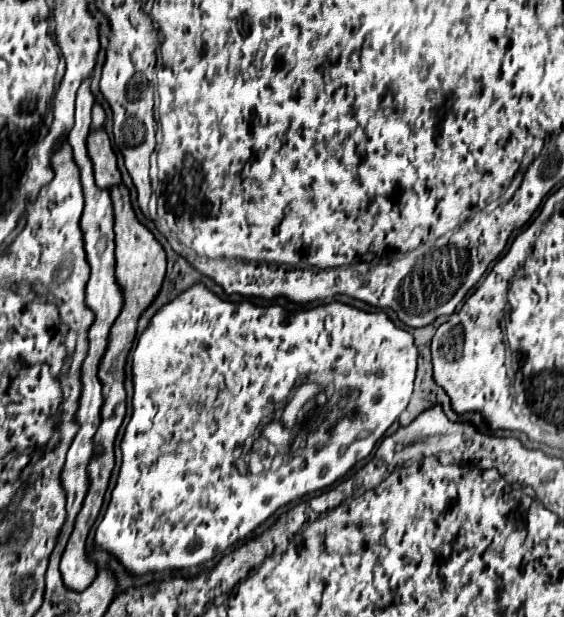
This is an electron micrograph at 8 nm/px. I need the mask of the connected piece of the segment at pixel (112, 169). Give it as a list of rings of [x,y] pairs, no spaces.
[[[104,129],[90,131],[88,135],[88,155],[94,163],[94,179],[100,189],[112,189],[122,183],[120,171],[116,167],[116,155],[112,151],[110,139]]]

